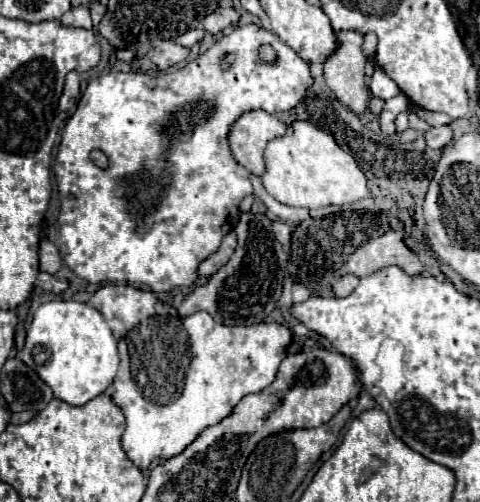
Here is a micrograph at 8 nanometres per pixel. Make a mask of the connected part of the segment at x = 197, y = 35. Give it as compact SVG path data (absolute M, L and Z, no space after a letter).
M190 29L184 34L174 38L174 42L185 47L192 47L194 44L198 43L203 39L206 32L203 29Z

